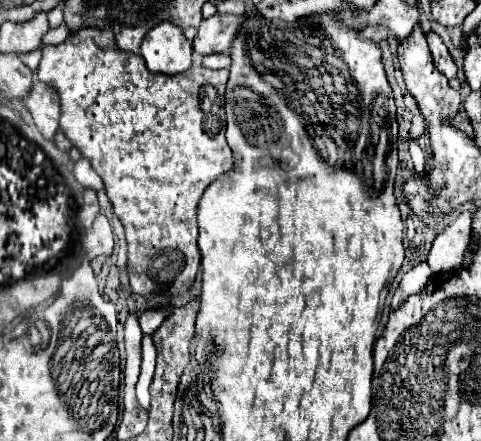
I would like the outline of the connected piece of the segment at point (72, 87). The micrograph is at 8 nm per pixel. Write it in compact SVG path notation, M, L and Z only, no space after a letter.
M80 28L66 42L42 48L42 62L36 74L60 94L60 128L104 180L114 214L126 230L132 290L146 300L152 294L184 294L200 268L200 250L196 246L198 200L218 176L232 168L232 152L224 138L224 88L228 70L190 68L174 76L152 74L138 54L124 52L116 46L110 30Z

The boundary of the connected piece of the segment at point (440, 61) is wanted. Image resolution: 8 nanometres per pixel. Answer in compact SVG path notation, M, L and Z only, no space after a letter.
M428 32L426 38L428 38L428 46L430 46L430 50L432 50L434 64L438 66L438 70L440 70L444 76L448 76L448 78L456 78L458 68L456 68L452 56L450 56L446 44L442 42L442 38L440 38L438 34L434 34L434 32Z

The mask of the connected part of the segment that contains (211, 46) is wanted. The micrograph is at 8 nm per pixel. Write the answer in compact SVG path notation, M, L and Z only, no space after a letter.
M214 14L212 18L202 20L198 34L192 40L192 50L202 56L230 50L230 44L242 22L244 18L236 14Z

